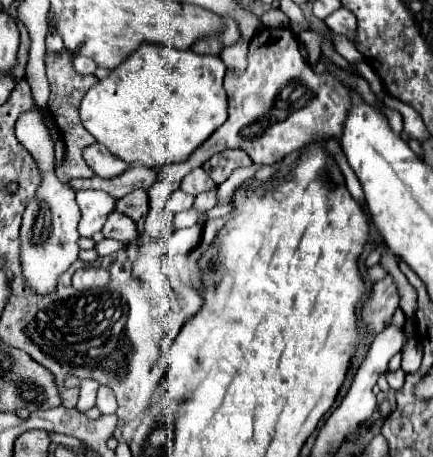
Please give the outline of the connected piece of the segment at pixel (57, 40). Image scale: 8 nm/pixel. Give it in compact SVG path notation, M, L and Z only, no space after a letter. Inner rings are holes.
M49 23L49 35L47 35L47 53L49 55L55 55L59 51L63 51L63 43L61 43L61 37L57 35L57 31L53 31L53 25Z

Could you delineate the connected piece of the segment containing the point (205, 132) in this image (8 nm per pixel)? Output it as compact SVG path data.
M141 43L117 69L103 81L97 81L83 97L79 115L83 127L105 145L113 155L127 163L147 163L159 167L185 161L217 127L227 121L227 93L223 87L225 63L217 55L199 55L191 49L171 49L159 43Z

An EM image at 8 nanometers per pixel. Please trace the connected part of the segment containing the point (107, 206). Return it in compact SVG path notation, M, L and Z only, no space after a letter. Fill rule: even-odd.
M77 191L77 205L81 209L79 235L93 237L101 231L109 211L115 209L115 199L105 195L105 191Z

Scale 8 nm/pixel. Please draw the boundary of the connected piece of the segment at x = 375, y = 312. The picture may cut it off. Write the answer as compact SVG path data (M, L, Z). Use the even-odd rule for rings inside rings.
M385 275L373 285L373 295L363 305L363 319L367 321L371 333L381 333L385 321L399 307L399 289L391 275Z

